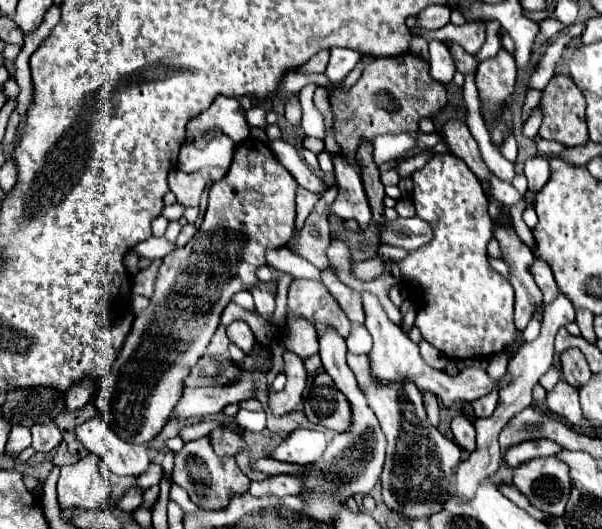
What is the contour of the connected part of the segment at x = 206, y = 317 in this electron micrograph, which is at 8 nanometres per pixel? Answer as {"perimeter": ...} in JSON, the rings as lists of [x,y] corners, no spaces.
{"perimeter":[[[249,137],[237,145],[227,175],[209,189],[209,207],[199,231],[185,247],[175,249],[175,253],[163,257],[149,305],[135,313],[131,331],[125,337],[111,375],[99,381],[95,401],[97,411],[105,419],[107,427],[113,429],[123,441],[145,445],[161,433],[183,393],[183,379],[187,377],[189,369],[205,355],[205,349],[219,327],[219,315],[233,293],[251,289],[257,283],[255,269],[265,265],[265,251],[283,247],[293,237],[297,187],[297,181],[291,177],[291,173],[287,173],[287,169],[283,169],[283,165],[279,165],[279,161],[275,161],[271,149],[267,149],[265,143]]]}

